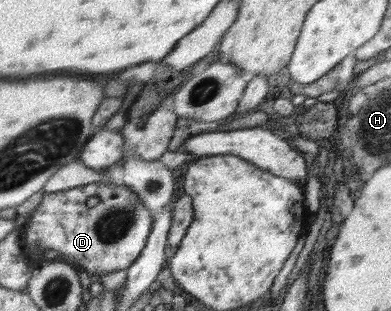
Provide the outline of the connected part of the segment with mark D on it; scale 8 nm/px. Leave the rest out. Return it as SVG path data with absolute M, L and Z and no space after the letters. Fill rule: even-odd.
M89 183L55 193L46 193L41 203L33 210L30 219L20 231L23 237L23 248L30 259L37 262L43 260L45 250L59 253L56 259L65 261L67 265L79 265L90 277L127 269L133 261L137 261L151 231L151 215L138 195L125 185L115 183ZM89 197L97 197L99 202L94 207L86 205Z

